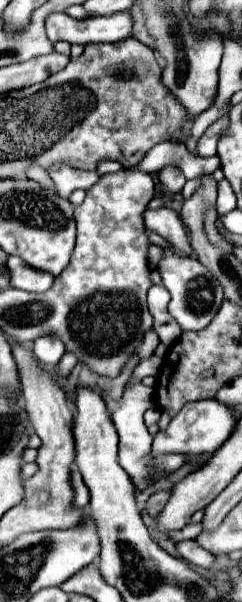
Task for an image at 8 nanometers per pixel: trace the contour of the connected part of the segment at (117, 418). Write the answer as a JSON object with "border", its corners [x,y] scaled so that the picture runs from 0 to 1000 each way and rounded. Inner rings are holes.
{"border":[[[537,631],[533,638],[512,648],[512,658],[496,661],[496,668],[471,674],[463,681],[463,701],[488,714],[488,724],[496,724],[496,754],[488,754],[488,767],[496,774],[521,781],[521,787],[537,791],[545,804],[562,807],[570,817],[653,804],[661,797],[686,797],[694,787],[669,784],[661,777],[636,777],[636,761],[620,754],[620,744],[628,744],[628,724],[612,721],[603,708],[595,708],[595,684],[612,678],[645,678],[645,661],[636,661],[636,645],[612,645],[595,641],[574,631]],[[628,784],[645,784],[628,791]]]}

